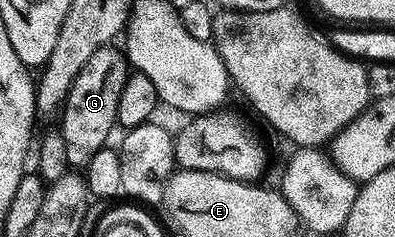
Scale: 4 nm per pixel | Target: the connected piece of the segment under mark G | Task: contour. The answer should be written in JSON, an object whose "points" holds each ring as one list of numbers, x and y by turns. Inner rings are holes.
{"points":[[114,44,102,45,93,51,89,63,81,67,77,79,66,101,61,106,63,113,63,138,67,144,67,164,71,167,86,166,108,144,107,136,117,125,117,107,121,103,121,91,129,76,129,62,122,48,114,49]]}

